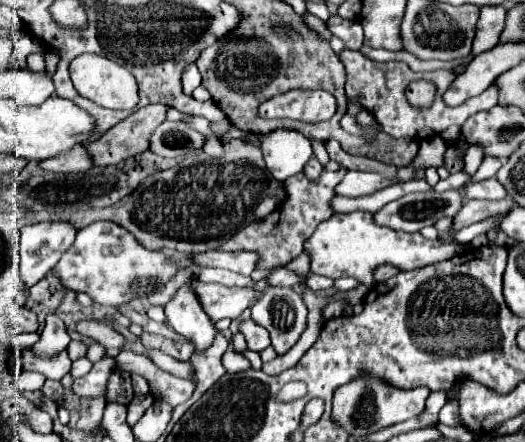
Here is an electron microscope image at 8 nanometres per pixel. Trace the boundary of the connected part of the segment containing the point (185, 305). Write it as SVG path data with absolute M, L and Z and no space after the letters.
M184 283L174 297L166 303L166 319L172 329L180 335L196 335L196 351L204 351L214 341L216 327L210 317L204 313L198 295L194 293L192 283Z

